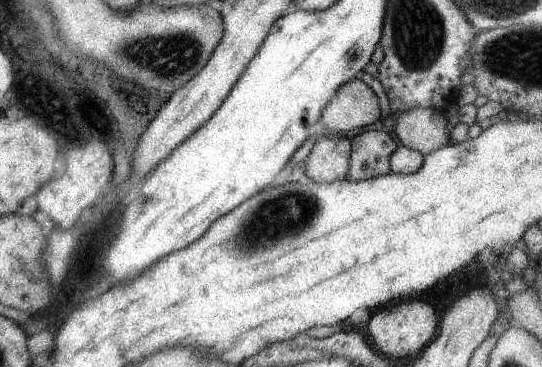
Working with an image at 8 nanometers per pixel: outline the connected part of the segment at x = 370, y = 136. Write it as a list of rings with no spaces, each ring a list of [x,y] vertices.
[[[379,130],[361,132],[351,140],[345,179],[366,180],[390,173],[389,156],[397,149],[389,134]]]

